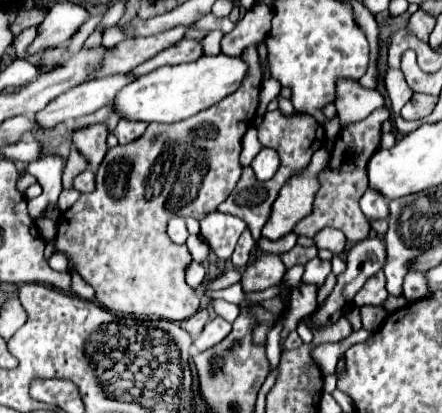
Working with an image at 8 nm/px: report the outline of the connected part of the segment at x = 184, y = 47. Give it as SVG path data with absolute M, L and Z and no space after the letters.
M184 39L184 41L178 41L176 45L160 51L160 55L140 63L136 69L132 69L130 73L134 77L138 75L144 75L144 73L150 73L162 65L176 65L176 63L186 63L186 61L196 61L198 57L202 57L202 45L198 41L192 41L192 39Z

